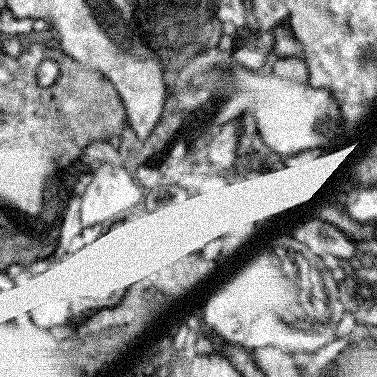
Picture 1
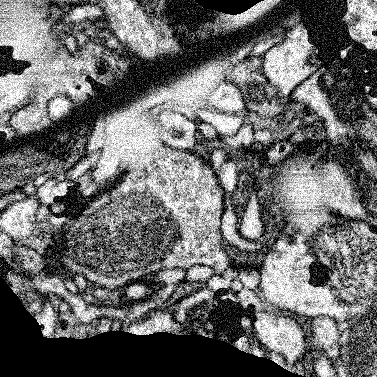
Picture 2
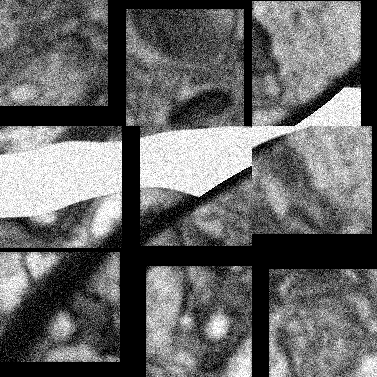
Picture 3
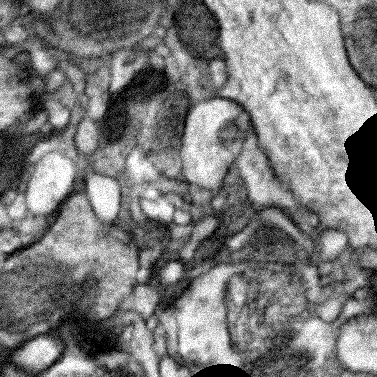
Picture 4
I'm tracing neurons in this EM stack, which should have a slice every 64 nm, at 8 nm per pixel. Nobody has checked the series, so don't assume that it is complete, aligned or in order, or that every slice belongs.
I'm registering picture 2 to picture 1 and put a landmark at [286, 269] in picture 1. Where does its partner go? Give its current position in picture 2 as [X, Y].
[340, 250]

